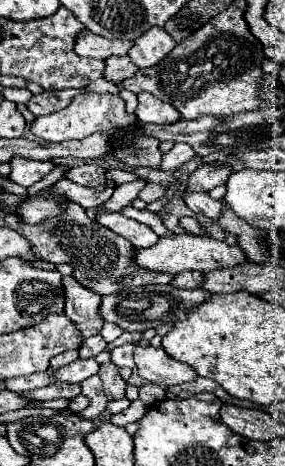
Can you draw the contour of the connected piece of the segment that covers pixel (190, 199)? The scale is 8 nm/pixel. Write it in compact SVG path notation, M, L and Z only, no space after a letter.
M184 192L184 202L194 214L200 214L200 216L206 216L206 218L220 216L222 202L212 200L208 192Z

